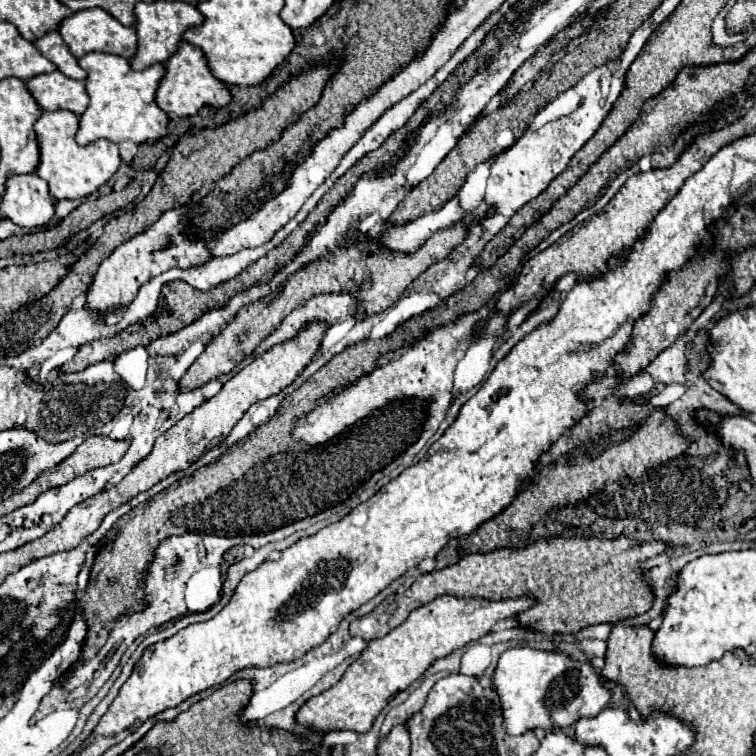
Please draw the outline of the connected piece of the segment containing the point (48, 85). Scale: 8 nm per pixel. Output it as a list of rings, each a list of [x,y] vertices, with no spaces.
[[[59,70],[33,76],[25,82],[25,86],[43,110],[65,108],[81,116],[83,108],[87,108],[87,92],[83,92],[83,82],[71,80]]]

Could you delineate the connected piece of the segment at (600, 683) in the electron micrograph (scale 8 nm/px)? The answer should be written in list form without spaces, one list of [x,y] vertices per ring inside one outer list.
[[[515,646],[501,654],[493,684],[503,704],[505,728],[513,736],[535,728],[567,728],[583,716],[597,716],[613,694],[591,662],[573,660],[561,650],[535,650],[529,646]]]

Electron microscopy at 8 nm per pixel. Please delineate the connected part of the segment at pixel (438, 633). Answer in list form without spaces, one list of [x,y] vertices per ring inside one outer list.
[[[439,596],[423,606],[419,606],[417,610],[413,610],[409,614],[409,618],[399,624],[395,630],[391,630],[387,636],[383,638],[375,638],[369,642],[367,650],[347,668],[347,672],[343,674],[343,678],[331,686],[329,690],[321,692],[319,696],[313,696],[311,700],[307,700],[301,710],[297,712],[297,720],[301,724],[309,724],[317,730],[355,730],[355,732],[367,732],[375,718],[379,716],[379,712],[387,706],[387,702],[401,690],[407,690],[415,680],[419,680],[435,660],[445,658],[457,650],[461,650],[463,646],[467,646],[469,642],[475,642],[479,638],[483,638],[485,634],[491,632],[491,628],[507,618],[517,616],[519,612],[525,612],[527,608],[535,606],[537,600],[533,596],[521,596],[521,598],[509,598],[509,600],[485,600],[485,598],[457,598],[457,596]]]

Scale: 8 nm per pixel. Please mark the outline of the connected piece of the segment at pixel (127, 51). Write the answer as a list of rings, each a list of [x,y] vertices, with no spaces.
[[[101,8],[79,10],[73,16],[61,20],[59,34],[63,36],[65,44],[69,46],[69,52],[75,58],[79,58],[87,52],[107,52],[107,54],[117,54],[117,56],[123,56],[123,58],[135,56],[135,28],[119,24],[111,14],[107,14]]]

